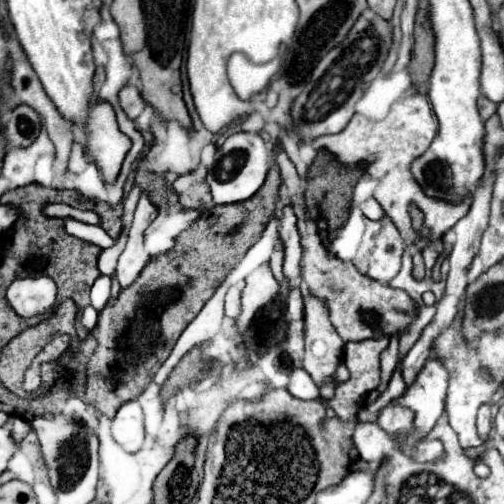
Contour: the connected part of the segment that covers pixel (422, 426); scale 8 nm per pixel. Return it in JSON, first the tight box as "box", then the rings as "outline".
{"box":[398,360,448,436],"outline":[[[430,360],[422,374],[418,376],[416,384],[408,388],[408,392],[398,398],[402,406],[408,406],[414,410],[414,428],[418,436],[428,434],[440,414],[444,412],[444,398],[448,388],[448,372],[442,368],[442,362]]]}

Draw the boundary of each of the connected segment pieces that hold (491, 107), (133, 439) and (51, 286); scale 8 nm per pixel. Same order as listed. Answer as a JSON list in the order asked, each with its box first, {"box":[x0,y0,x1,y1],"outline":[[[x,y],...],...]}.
[{"box":[478,96,496,122],"outline":[[[480,96],[480,98],[478,98],[478,110],[480,110],[482,120],[486,122],[486,120],[496,112],[496,104],[494,104],[494,102],[490,102],[490,100],[486,100],[484,96]]]},{"box":[112,400,144,452],"outline":[[[138,400],[124,402],[112,418],[112,436],[126,450],[136,452],[144,440],[144,418]]]},{"box":[6,276,56,316],"outline":[[[48,276],[20,278],[10,284],[6,298],[18,316],[38,316],[44,312],[52,312],[56,304],[56,284]]]}]

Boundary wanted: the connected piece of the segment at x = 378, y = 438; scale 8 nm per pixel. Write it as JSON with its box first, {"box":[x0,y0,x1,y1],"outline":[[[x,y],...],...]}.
{"box":[354,424,396,464],"outline":[[[356,424],[354,444],[358,448],[360,458],[376,464],[382,460],[382,456],[392,452],[392,448],[396,446],[396,440],[392,440],[376,424]]]}

